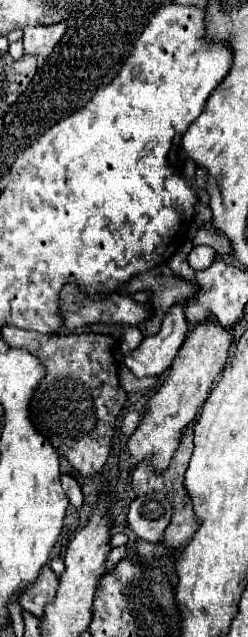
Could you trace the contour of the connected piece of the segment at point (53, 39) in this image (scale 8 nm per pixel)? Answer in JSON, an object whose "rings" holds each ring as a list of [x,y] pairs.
{"rings":[[[39,25],[39,27],[27,27],[23,29],[25,37],[23,37],[23,47],[25,47],[25,55],[37,55],[41,59],[47,59],[49,53],[53,51],[53,47],[59,43],[59,39],[65,33],[65,25]]]}

